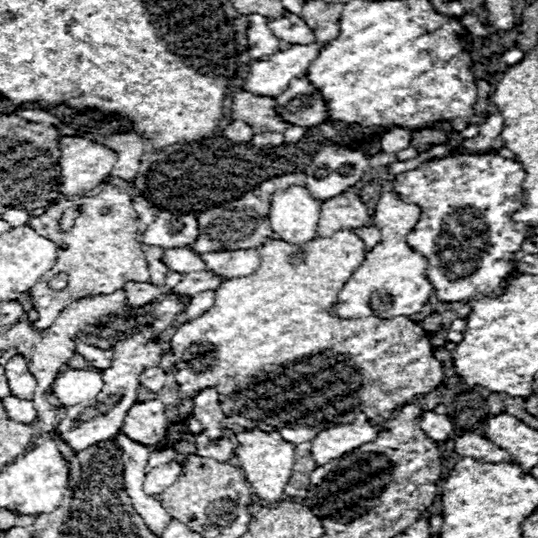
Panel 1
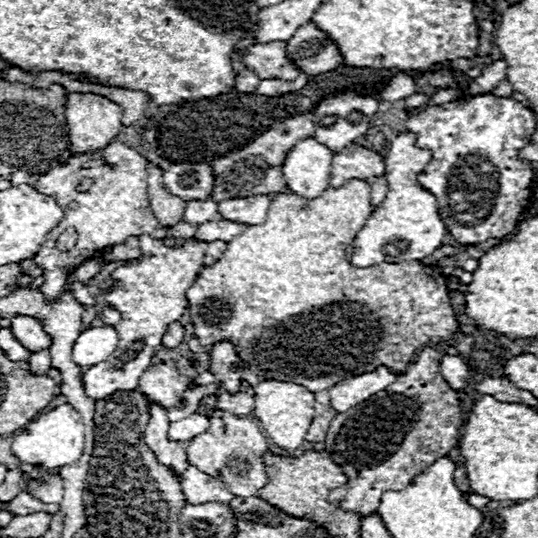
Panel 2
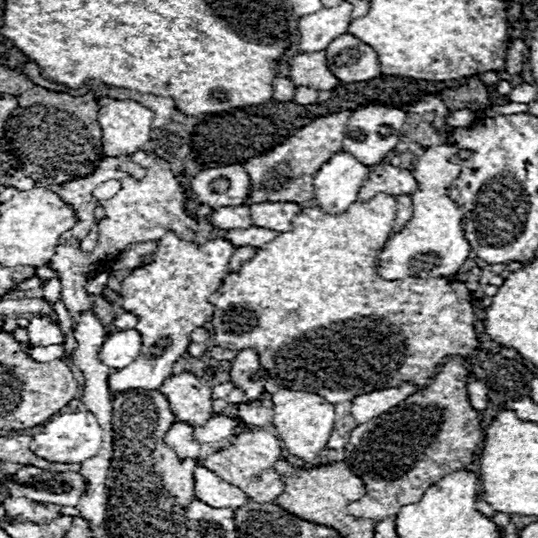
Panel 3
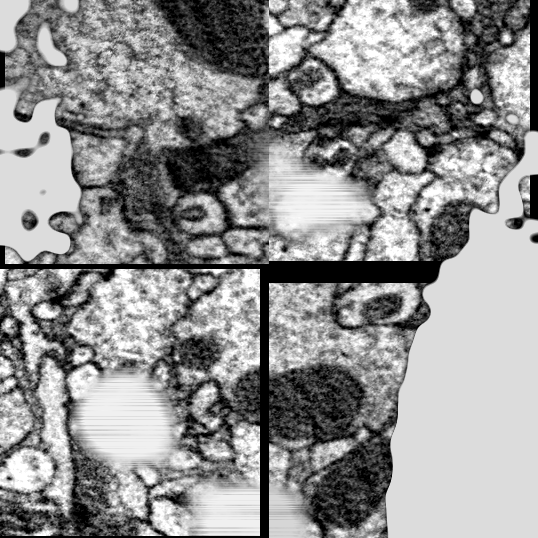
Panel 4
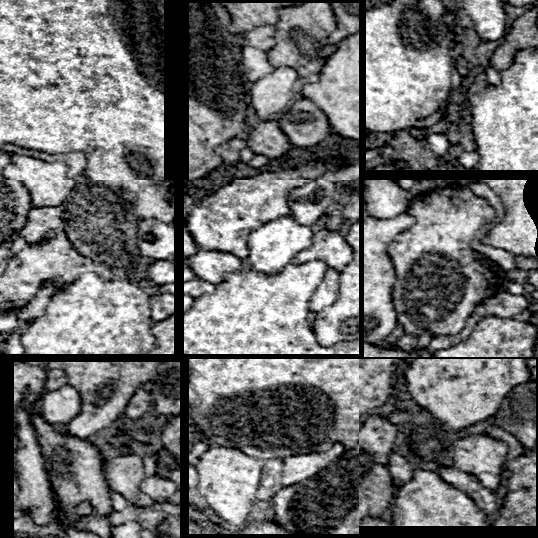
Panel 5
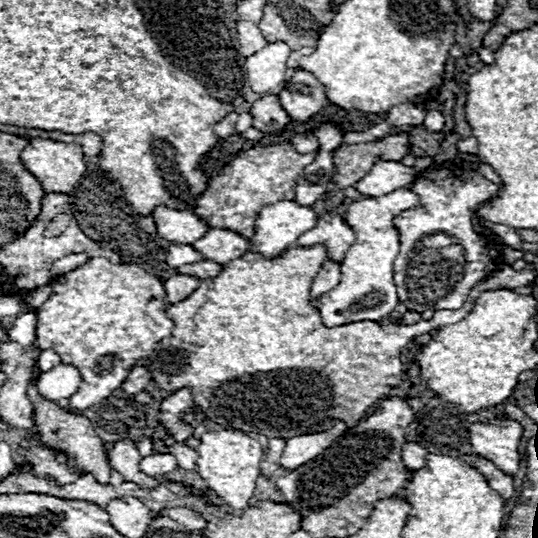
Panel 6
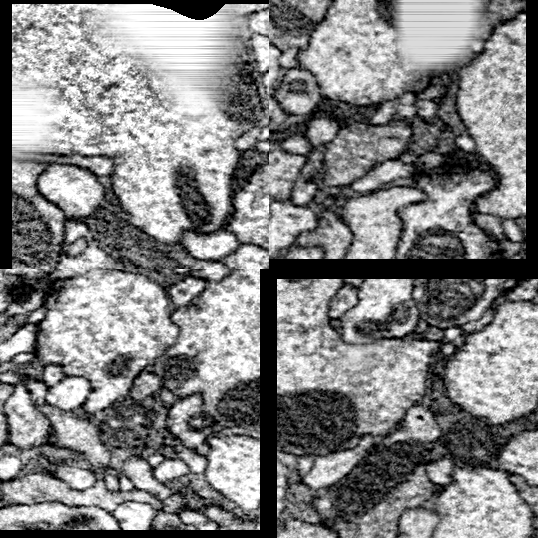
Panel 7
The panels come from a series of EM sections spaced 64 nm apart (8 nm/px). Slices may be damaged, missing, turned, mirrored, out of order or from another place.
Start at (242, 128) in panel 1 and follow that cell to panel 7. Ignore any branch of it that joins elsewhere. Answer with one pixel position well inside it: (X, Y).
(247, 142)

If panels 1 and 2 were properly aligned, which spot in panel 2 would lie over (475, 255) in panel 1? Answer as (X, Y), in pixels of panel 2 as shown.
(483, 197)

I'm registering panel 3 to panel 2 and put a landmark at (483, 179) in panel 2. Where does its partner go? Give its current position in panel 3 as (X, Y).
(508, 197)

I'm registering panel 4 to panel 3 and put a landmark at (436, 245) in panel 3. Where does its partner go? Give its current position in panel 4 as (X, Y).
(389, 292)

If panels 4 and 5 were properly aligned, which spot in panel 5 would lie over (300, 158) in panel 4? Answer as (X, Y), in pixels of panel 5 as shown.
(275, 193)

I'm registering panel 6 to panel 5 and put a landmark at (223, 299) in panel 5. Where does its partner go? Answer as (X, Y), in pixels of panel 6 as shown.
(224, 282)

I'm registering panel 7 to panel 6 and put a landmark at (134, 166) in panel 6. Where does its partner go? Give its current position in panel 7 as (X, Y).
(152, 186)

